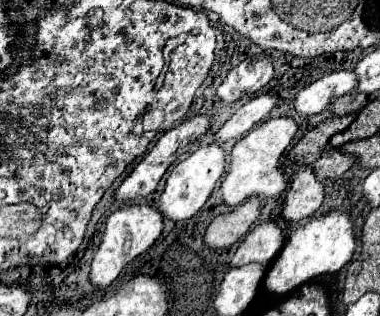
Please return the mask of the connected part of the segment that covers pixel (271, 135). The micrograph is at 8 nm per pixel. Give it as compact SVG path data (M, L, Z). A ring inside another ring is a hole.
M279 117L279 119L269 119L261 123L259 127L251 129L251 133L247 133L243 139L239 139L231 151L229 171L221 183L223 203L241 205L249 197L265 199L265 197L281 195L287 189L287 177L285 177L285 171L281 169L281 163L297 131L299 131L299 125L295 123L295 119Z

